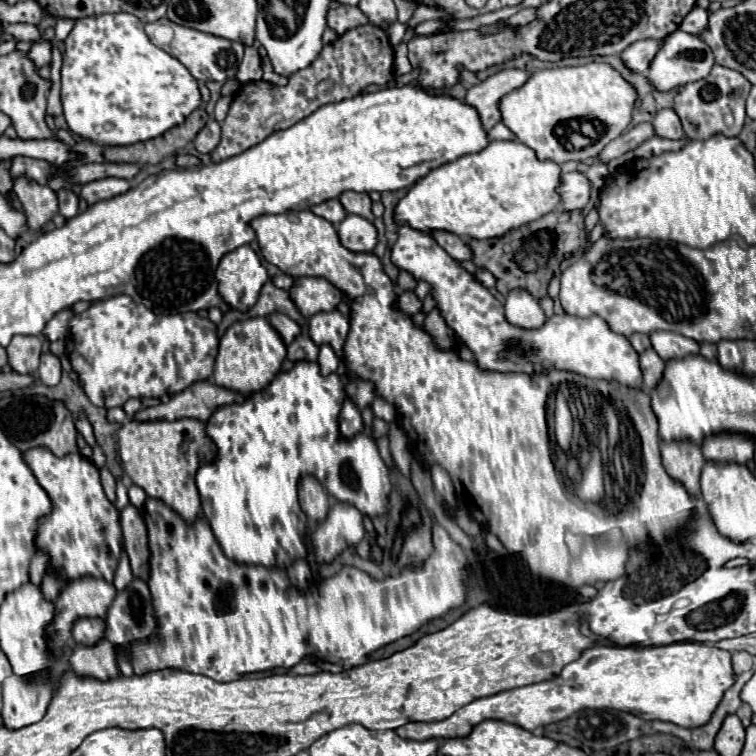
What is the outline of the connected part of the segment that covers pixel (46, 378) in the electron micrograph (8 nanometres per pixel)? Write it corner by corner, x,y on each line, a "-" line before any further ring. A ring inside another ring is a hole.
43,354
37,376
39,376
39,380
43,384
57,386
59,380
61,380
61,364
59,364
59,358
53,356
53,354

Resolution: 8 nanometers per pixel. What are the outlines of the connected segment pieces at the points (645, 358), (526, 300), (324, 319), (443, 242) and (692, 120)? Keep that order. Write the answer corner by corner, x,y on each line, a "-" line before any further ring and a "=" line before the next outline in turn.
647,348
645,352
639,354
639,364
641,364
641,372
643,372
643,386
647,390
655,388
663,376
665,362
657,356
657,352
653,348
=
513,290
505,300
505,316
521,328
539,328
545,322
545,312
537,298
525,290
=
339,310
333,312
319,312
309,318
309,336
311,340
321,346
329,344
339,360
343,360
343,344
349,334
349,318
343,316
=
433,232
433,238
437,240
437,244
455,260
463,262
463,260
471,260
473,252
469,252
469,244
465,240
461,240
455,234
449,232
=
719,64
713,66
707,78
685,84
673,100
673,110
681,118
685,136
691,140
703,140
719,132
725,136
737,136
745,122
745,100
749,90
751,84
745,80
745,76
741,76
741,72
723,68

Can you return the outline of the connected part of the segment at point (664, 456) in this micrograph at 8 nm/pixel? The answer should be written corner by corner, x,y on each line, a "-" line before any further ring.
661,442
661,460
665,472
677,480
691,498
701,498
699,476
705,464
701,448
693,442

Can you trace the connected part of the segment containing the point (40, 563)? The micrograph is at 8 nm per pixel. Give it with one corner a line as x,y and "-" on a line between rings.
37,550
37,554
35,554
35,556
33,556
33,560
31,560
31,570
29,570
31,582
41,584
43,576
45,576
47,572
49,572
49,554
47,554
47,552

